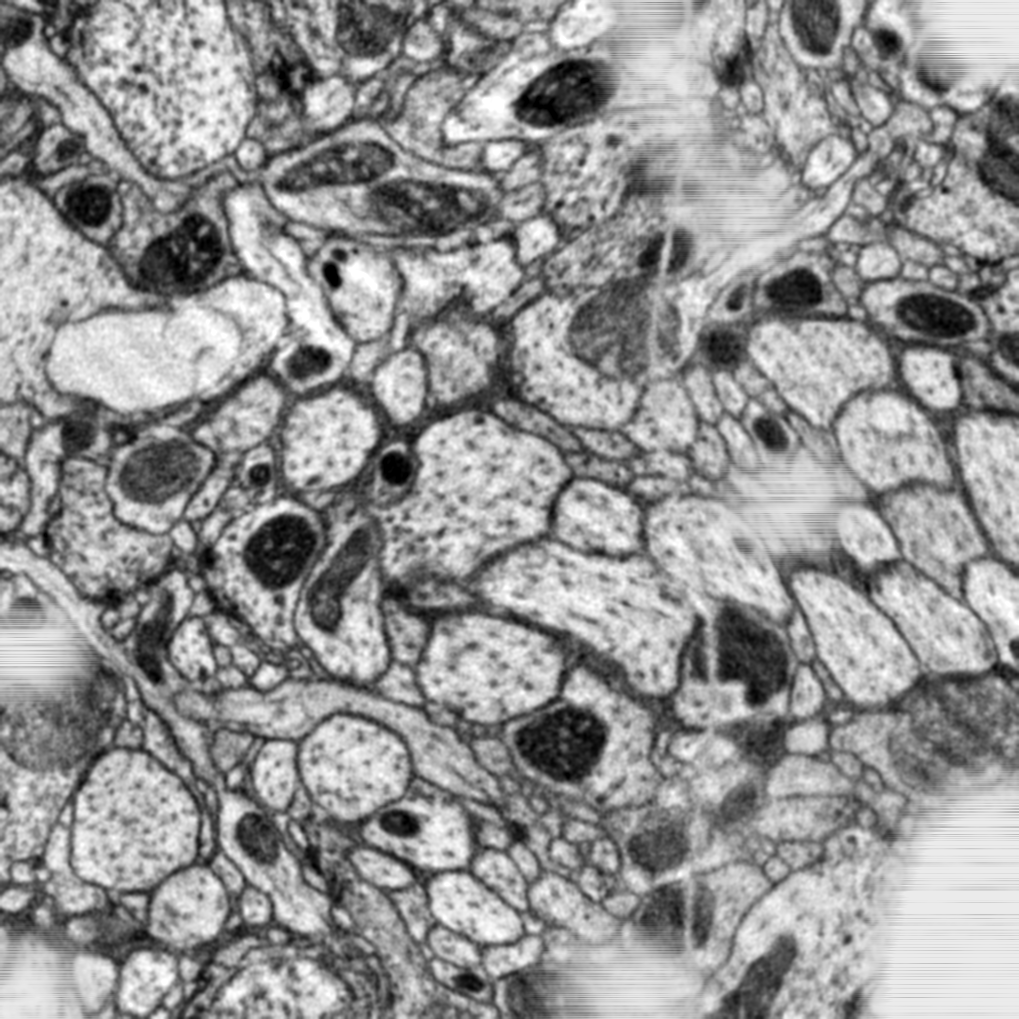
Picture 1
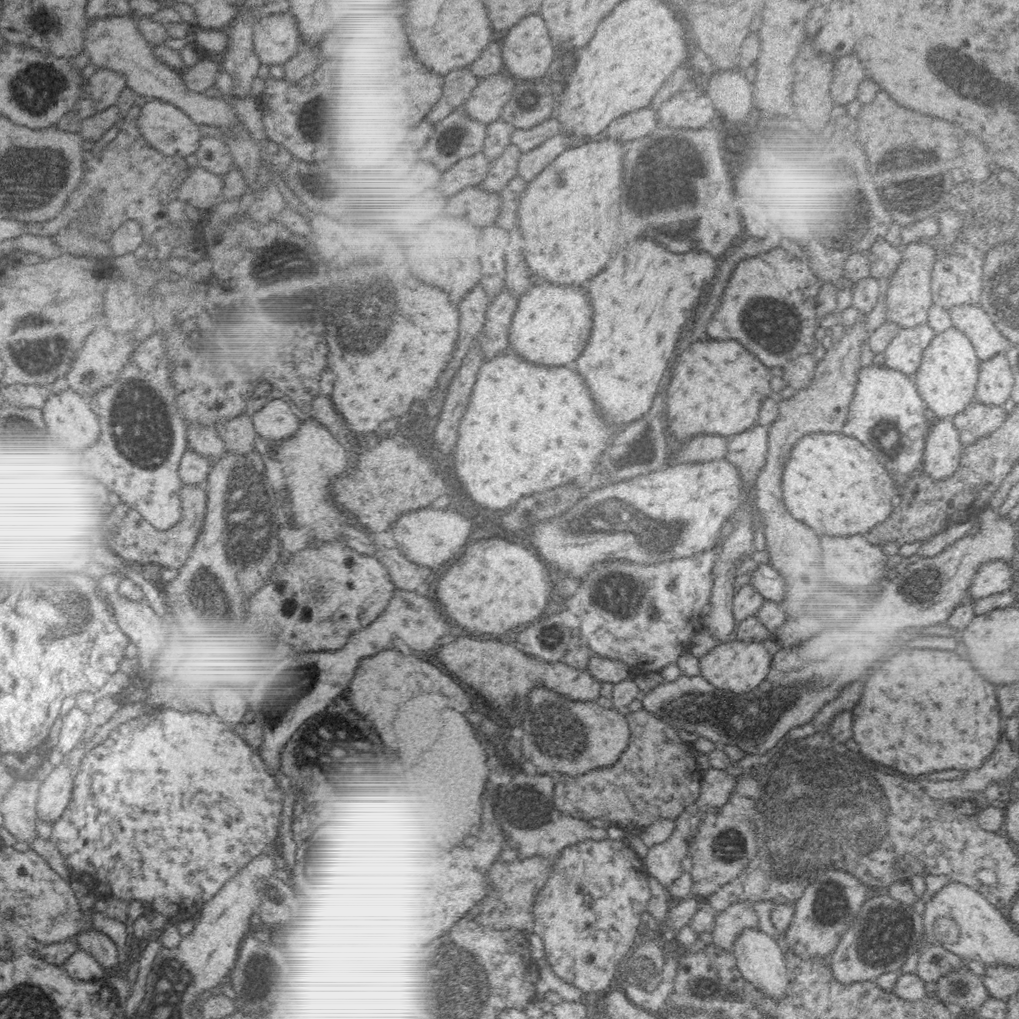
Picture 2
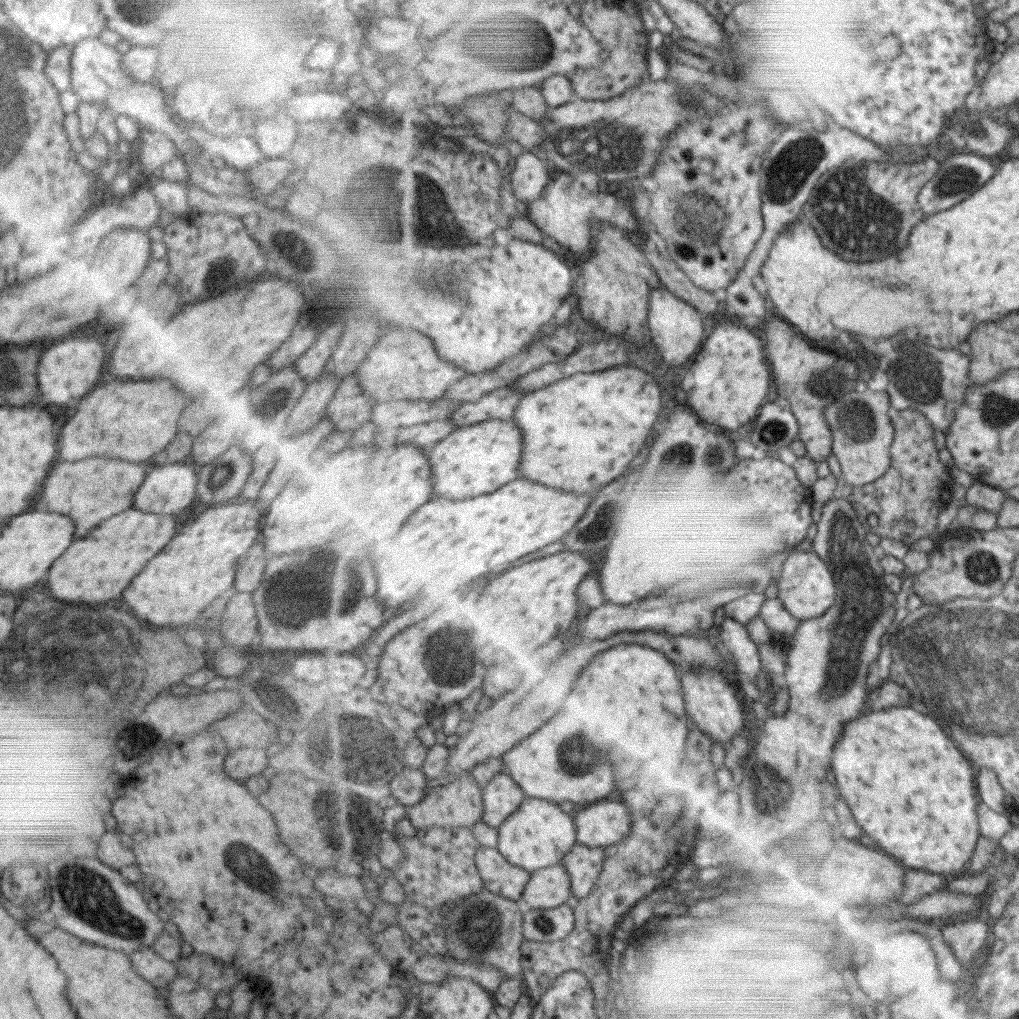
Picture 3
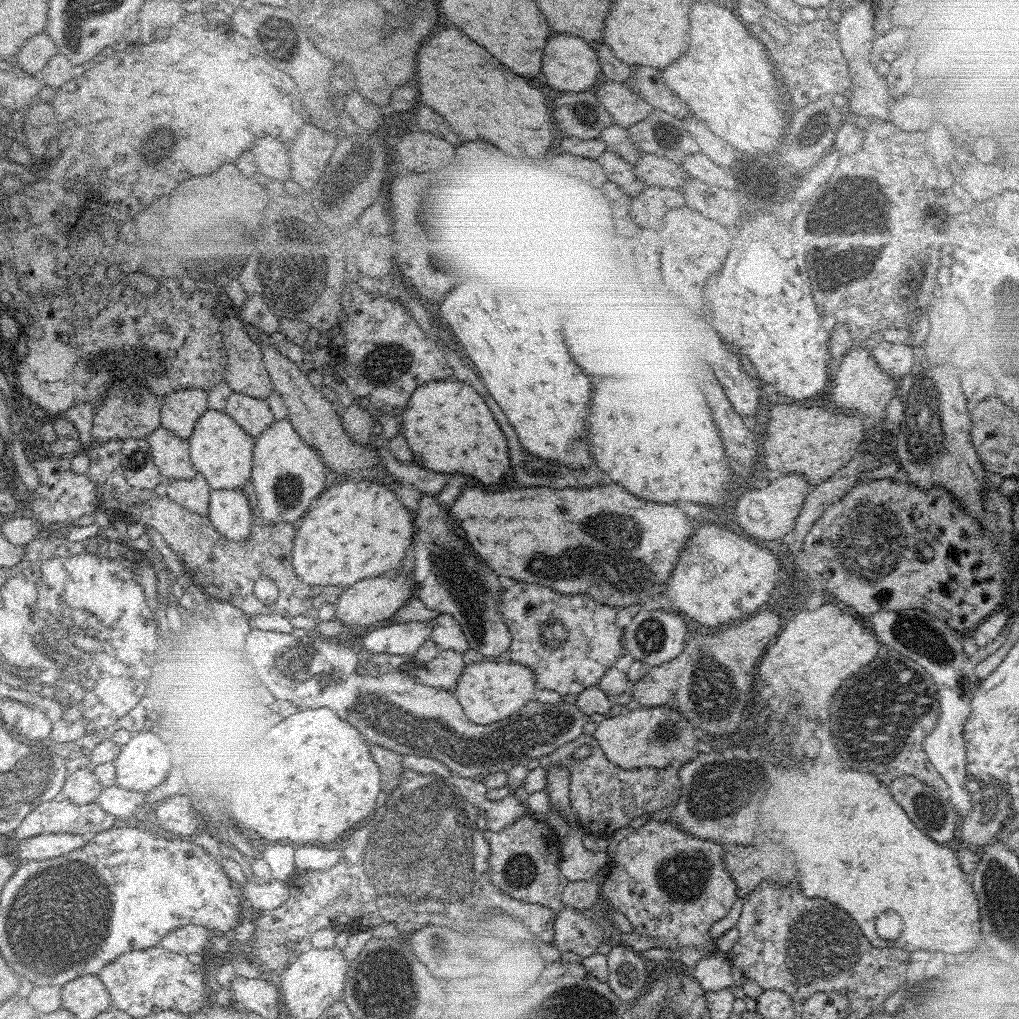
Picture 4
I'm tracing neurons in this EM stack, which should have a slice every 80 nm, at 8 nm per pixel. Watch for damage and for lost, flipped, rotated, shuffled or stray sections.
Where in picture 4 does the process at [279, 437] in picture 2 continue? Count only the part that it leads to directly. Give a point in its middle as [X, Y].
[897, 360]

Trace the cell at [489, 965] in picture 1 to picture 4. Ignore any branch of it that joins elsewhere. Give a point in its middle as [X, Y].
[179, 410]

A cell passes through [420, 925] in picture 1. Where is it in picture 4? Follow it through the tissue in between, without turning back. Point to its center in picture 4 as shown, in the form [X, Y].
[194, 495]

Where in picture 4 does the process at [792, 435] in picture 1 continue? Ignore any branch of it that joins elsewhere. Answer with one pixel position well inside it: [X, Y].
[661, 132]

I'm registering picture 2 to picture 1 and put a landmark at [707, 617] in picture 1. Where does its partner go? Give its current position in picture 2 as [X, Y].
[640, 224]

